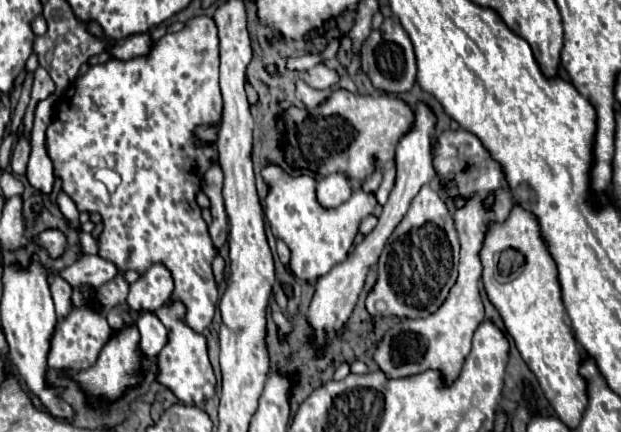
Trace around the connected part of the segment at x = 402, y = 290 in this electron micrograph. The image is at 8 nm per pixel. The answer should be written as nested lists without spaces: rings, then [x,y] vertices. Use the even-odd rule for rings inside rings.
[[[425,184],[385,244],[379,258],[379,280],[367,296],[369,314],[399,318],[425,318],[433,314],[457,280],[457,264],[459,240],[453,216],[439,192]]]

